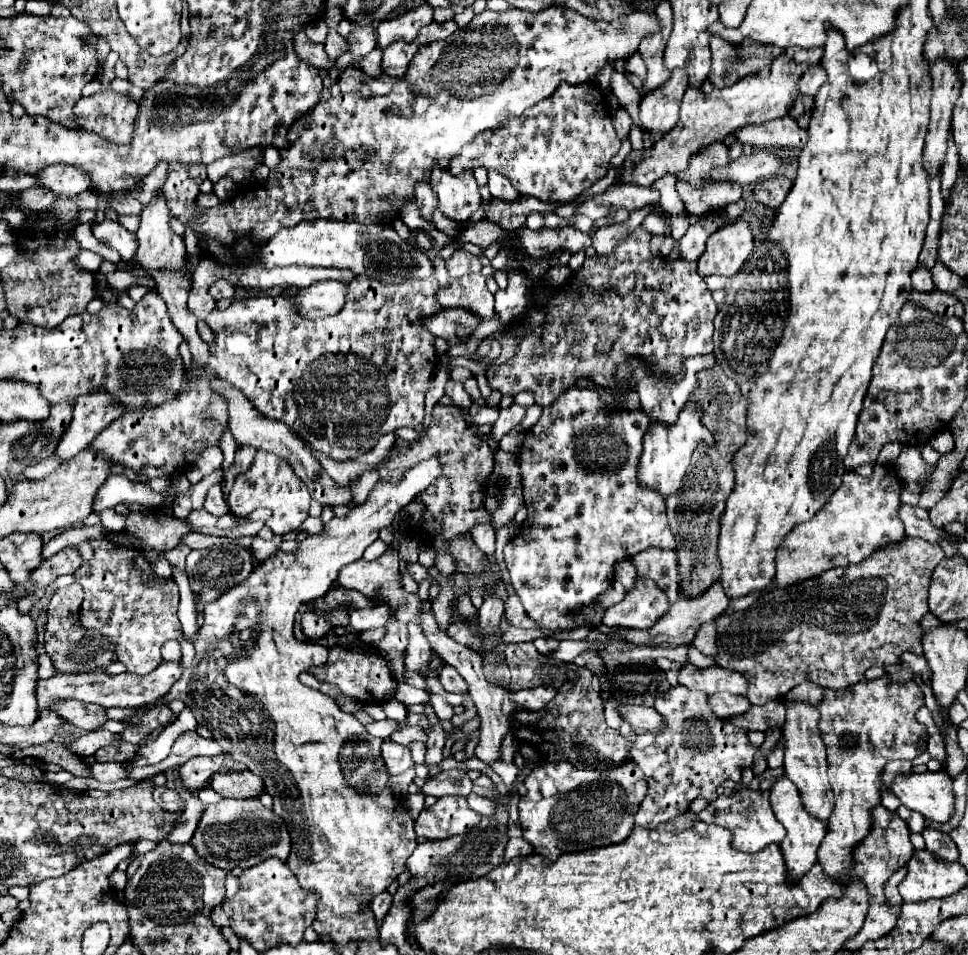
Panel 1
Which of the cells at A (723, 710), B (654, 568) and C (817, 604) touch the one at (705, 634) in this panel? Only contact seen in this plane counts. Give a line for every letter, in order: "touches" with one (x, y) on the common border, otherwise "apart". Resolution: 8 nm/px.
A: apart
B: apart
C: touches (716, 638)

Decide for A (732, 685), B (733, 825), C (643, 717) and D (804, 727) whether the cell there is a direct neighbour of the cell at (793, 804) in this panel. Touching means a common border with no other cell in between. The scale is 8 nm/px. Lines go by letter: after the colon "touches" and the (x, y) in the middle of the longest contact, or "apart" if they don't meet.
A: apart
B: touches (776, 818)
C: apart
D: touches (803, 802)

